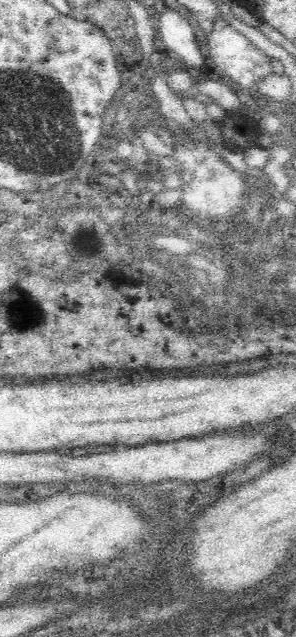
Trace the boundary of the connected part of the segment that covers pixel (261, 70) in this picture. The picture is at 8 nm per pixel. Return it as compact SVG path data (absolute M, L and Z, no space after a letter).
M223 19L214 21L212 30L207 33L207 40L210 50L208 57L210 70L219 73L222 77L230 78L244 89L249 90L257 80L262 80L272 72L270 56L260 51L239 31L232 29Z

